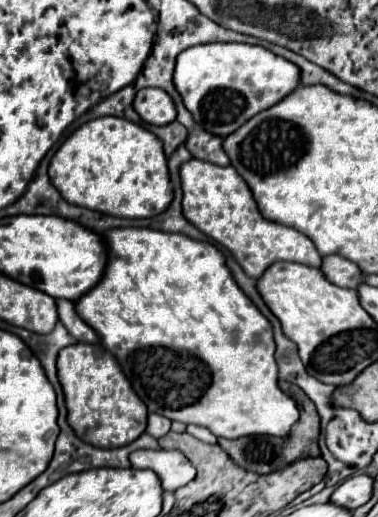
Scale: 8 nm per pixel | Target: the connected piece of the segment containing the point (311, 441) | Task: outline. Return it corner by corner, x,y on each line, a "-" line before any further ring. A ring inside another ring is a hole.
280,383
280,387
282,387
284,393
288,393
296,401
296,405
300,409
300,419
292,427
292,431
290,431
288,437
270,437
270,435
268,437
260,437
260,435
254,435
254,437
240,437
240,439
218,439
220,447
234,459
236,465
240,465
246,471
272,473
272,471
276,471
280,467
286,467
288,463
292,463
296,459
302,459
302,457
318,457
320,455
320,449
318,449
320,417
316,413
314,403
294,383
286,383
286,385

